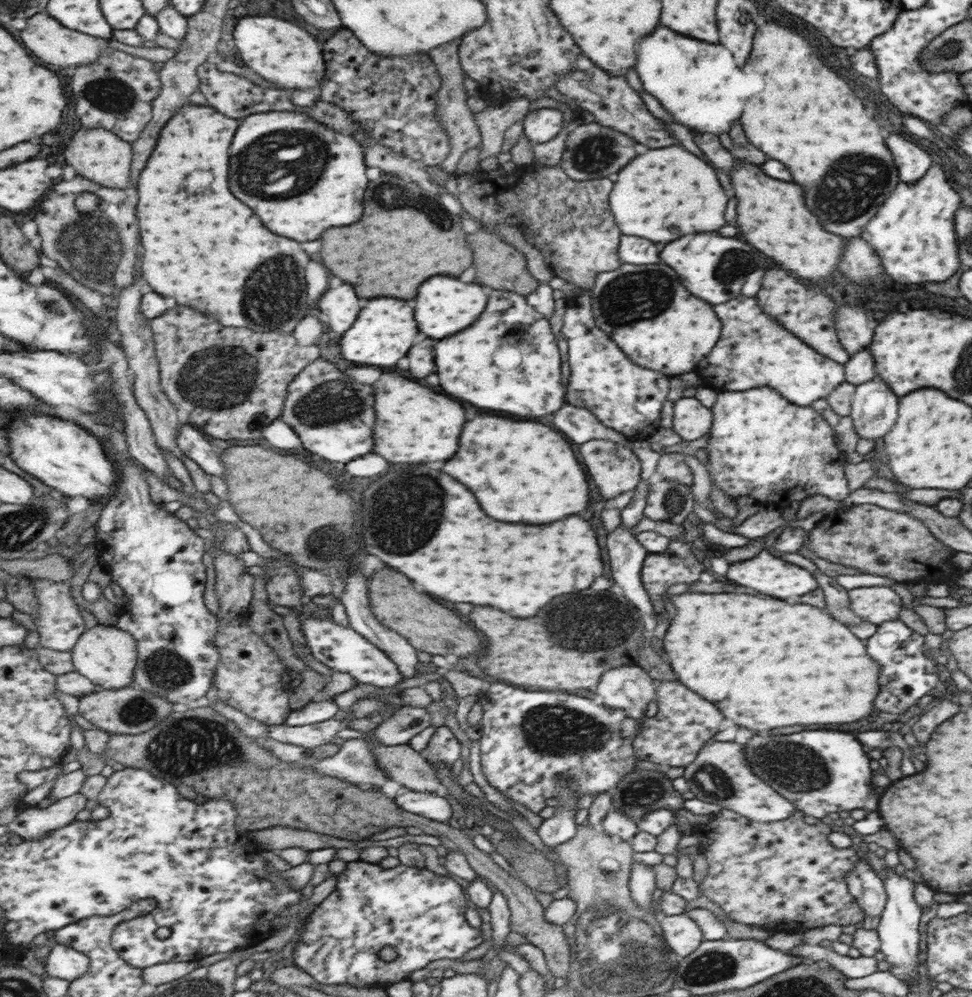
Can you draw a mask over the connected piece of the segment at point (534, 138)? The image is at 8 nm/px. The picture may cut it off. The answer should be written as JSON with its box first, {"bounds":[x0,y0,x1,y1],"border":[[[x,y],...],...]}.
{"bounds":[521,108,565,144],"border":[[[541,108],[535,112],[529,110],[527,116],[521,120],[523,136],[531,144],[545,144],[561,132],[563,120],[565,120],[565,114],[553,108]]]}

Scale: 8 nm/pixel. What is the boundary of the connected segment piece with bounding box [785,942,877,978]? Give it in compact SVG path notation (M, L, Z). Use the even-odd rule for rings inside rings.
M799 944L791 950L785 950L787 954L795 956L801 964L805 962L817 962L817 964L829 964L831 968L843 972L847 978L863 978L863 976L869 976L869 974L875 974L877 970L877 962L875 958L869 958L869 956L859 956L859 958L849 958L849 956L839 956L835 954L833 950L829 948L823 948L823 946L813 946L813 944Z

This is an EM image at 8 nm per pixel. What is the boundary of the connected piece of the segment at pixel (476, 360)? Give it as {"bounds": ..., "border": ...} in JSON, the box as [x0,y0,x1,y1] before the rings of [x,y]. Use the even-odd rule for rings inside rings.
{"bounds":[433,290,567,418],"border":[[[497,290],[497,294],[489,294],[489,310],[485,310],[485,314],[481,314],[481,318],[479,318],[477,322],[473,322],[473,326],[469,326],[469,330],[461,330],[461,334],[453,334],[453,338],[443,338],[441,342],[437,342],[437,344],[433,346],[433,360],[435,360],[435,372],[437,372],[437,376],[439,376],[439,386],[441,386],[441,388],[443,388],[443,390],[445,390],[445,392],[447,392],[447,394],[451,396],[451,398],[459,398],[459,400],[465,400],[465,402],[469,402],[469,404],[473,404],[473,406],[477,406],[477,408],[495,410],[495,412],[505,412],[505,414],[511,414],[511,416],[531,416],[531,418],[539,418],[539,416],[547,416],[547,414],[551,414],[551,412],[559,410],[559,408],[561,408],[561,404],[565,402],[563,398],[565,398],[565,392],[567,392],[567,390],[563,390],[563,386],[561,386],[561,356],[559,356],[559,350],[557,350],[557,344],[555,344],[553,332],[551,332],[551,328],[549,328],[547,320],[545,320],[545,318],[543,318],[543,316],[541,316],[539,312],[535,312],[535,310],[533,310],[533,308],[531,308],[531,306],[529,306],[529,304],[527,304],[525,300],[523,300],[523,296],[519,296],[519,294],[515,294],[515,292],[503,292],[503,290],[499,292],[499,290]],[[495,298],[497,298],[497,300],[507,300],[507,308],[503,306],[503,308],[499,308],[499,310],[497,310],[497,300],[495,300]],[[497,348],[501,348],[501,352],[505,352],[505,354],[509,354],[509,350],[511,350],[513,354],[517,354],[517,358],[515,358],[517,362],[513,360],[513,364],[515,364],[515,366],[513,366],[513,364],[509,364],[507,368],[501,368],[501,366],[499,366],[499,358],[497,358],[497,356],[499,356],[501,352],[499,352]]]}

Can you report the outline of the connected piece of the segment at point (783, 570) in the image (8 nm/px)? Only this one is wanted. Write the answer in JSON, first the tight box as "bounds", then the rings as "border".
{"bounds":[725,550,817,598],"border":[[[767,550],[747,562],[731,564],[725,576],[739,586],[747,586],[775,598],[803,596],[817,588],[815,578],[807,570],[775,558],[767,554]]]}

